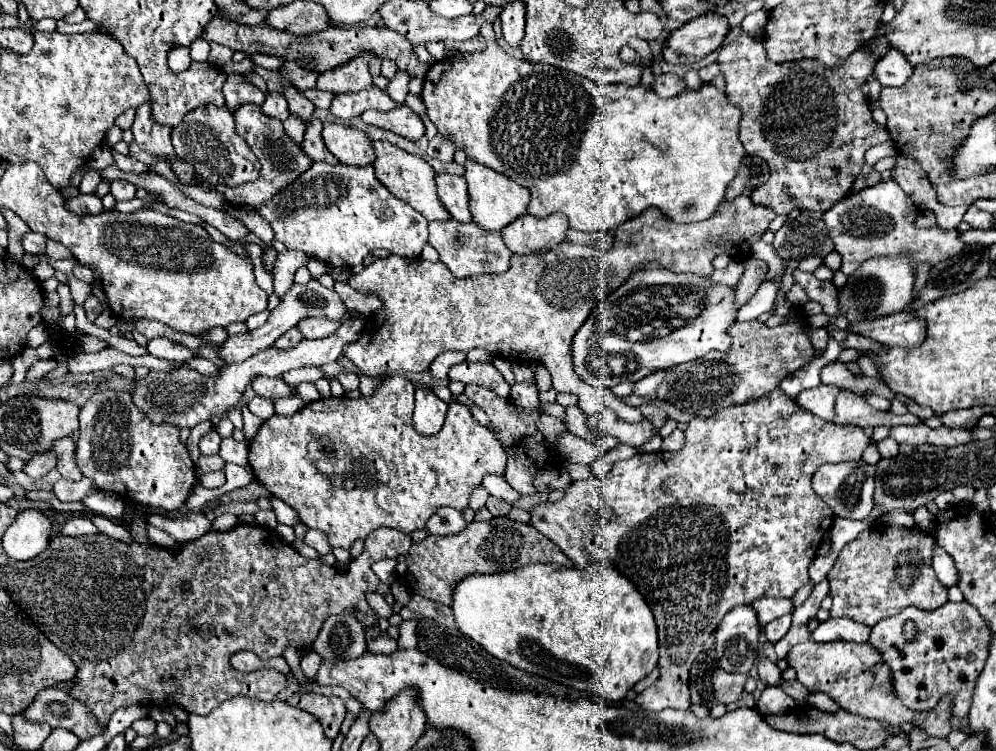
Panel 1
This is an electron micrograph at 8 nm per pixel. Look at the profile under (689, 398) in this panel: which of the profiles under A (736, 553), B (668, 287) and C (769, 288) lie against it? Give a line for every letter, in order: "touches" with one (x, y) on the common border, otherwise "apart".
A: touches (736, 404)
B: touches (694, 358)
C: touches (746, 321)

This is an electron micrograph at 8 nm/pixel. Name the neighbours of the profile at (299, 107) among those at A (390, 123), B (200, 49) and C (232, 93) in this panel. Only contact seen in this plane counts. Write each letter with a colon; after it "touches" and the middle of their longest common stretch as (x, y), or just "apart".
A: apart
B: apart
C: apart

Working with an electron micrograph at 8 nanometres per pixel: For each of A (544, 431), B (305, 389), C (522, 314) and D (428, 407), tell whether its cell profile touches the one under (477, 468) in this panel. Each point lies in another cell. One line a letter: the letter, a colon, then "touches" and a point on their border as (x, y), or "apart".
A: touches (497, 439)
B: touches (313, 401)
C: touches (395, 373)
D: touches (412, 419)

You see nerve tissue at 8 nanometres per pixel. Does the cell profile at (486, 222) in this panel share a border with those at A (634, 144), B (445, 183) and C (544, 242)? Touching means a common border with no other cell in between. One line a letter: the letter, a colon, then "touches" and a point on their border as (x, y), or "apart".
A: touches (507, 178)
B: touches (469, 197)
C: touches (512, 220)

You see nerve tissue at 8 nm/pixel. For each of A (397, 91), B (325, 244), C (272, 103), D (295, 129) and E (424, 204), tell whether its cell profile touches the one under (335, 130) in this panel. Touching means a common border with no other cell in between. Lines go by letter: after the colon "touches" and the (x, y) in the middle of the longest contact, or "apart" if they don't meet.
A: apart
B: touches (354, 164)
C: apart
D: apart
E: touches (374, 152)

